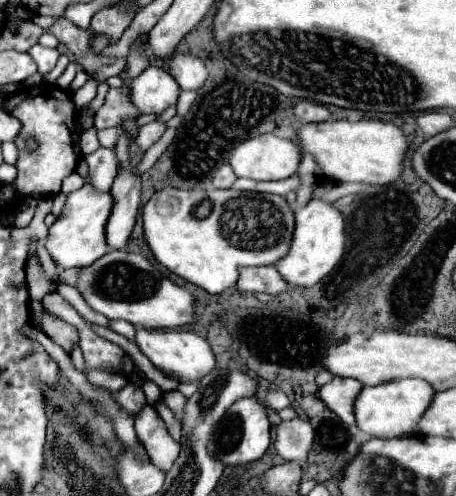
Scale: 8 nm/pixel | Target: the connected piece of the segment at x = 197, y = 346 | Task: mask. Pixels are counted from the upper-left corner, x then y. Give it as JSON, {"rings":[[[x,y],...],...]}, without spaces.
{"rings":[[[136,328],[136,344],[140,350],[150,358],[150,362],[166,372],[180,378],[180,382],[194,382],[200,380],[204,374],[211,372],[216,366],[215,356],[208,346],[208,342],[188,330],[146,330]]]}

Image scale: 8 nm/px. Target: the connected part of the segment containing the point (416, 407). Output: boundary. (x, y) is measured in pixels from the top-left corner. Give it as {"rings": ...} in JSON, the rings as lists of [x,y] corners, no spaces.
{"rings":[[[394,380],[380,386],[364,386],[354,402],[356,424],[374,438],[402,438],[416,432],[416,422],[432,402],[434,388],[424,380]]]}

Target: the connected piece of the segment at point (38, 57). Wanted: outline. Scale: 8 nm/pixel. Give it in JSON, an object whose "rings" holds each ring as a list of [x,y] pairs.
{"rings":[[[40,44],[32,46],[32,48],[28,50],[28,54],[36,60],[40,74],[48,74],[48,72],[56,66],[56,62],[58,62],[58,58],[60,58],[60,52],[58,52],[56,48],[44,48],[44,46],[40,46]]]}

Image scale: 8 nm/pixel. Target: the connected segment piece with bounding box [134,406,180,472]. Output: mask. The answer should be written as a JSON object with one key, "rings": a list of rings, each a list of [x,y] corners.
{"rings":[[[144,406],[144,410],[136,416],[136,434],[140,444],[146,448],[150,460],[154,462],[154,466],[158,466],[162,472],[170,470],[176,462],[176,458],[180,456],[180,444],[176,444],[162,418],[156,414],[154,406]]]}

